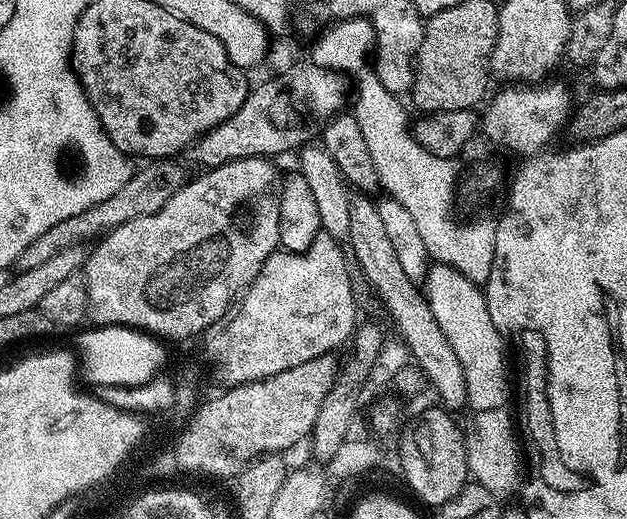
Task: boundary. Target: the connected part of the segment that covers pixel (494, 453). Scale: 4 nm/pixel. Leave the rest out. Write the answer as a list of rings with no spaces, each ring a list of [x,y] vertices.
[[[504,407],[479,410],[472,417],[472,424],[465,435],[468,473],[477,485],[486,488],[496,498],[507,500],[516,488],[519,489],[520,458],[522,459],[522,444],[513,413]]]

